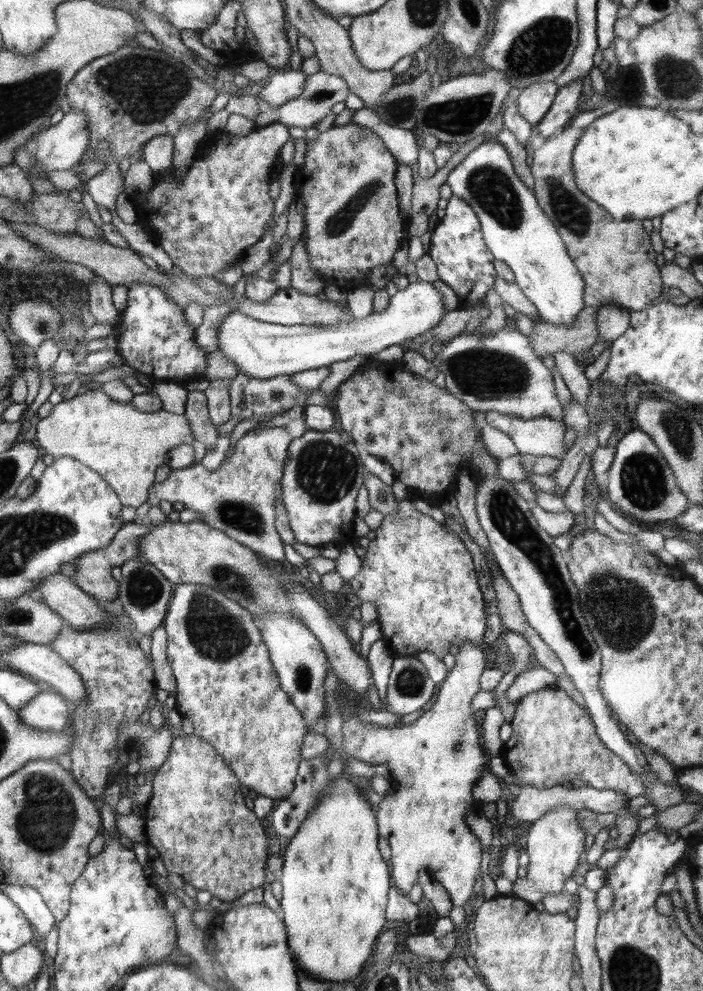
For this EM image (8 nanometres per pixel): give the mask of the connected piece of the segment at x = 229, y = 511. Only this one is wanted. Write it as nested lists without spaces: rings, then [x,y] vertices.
[[[271,427],[252,429],[236,442],[232,456],[229,456],[216,469],[210,472],[202,463],[195,463],[186,468],[168,469],[166,474],[157,479],[150,487],[148,500],[151,505],[157,505],[161,500],[168,502],[182,502],[185,508],[200,512],[203,522],[212,528],[226,533],[226,536],[237,540],[240,544],[255,551],[260,557],[270,560],[283,561],[283,540],[278,534],[276,524],[275,502],[280,497],[280,484],[284,470],[284,463],[289,455],[289,444],[293,441],[292,435],[285,427]]]

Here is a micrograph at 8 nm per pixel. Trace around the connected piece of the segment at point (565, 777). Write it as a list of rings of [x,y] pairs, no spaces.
[[[547,688],[522,696],[510,724],[512,736],[503,744],[501,756],[515,778],[508,789],[511,796],[520,791],[521,784],[542,790],[575,778],[600,790],[623,792],[630,799],[647,790],[642,777],[598,739],[589,710],[582,709],[563,689]]]

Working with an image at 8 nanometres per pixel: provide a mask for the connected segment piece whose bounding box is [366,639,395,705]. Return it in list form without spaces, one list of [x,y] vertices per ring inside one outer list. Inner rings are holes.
[[[379,639],[369,649],[367,662],[373,676],[373,684],[378,689],[381,703],[387,704],[387,686],[392,672],[394,656],[385,640]]]

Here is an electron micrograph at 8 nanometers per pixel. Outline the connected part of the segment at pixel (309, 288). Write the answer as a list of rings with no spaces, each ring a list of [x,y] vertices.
[[[297,240],[292,255],[287,261],[291,268],[291,286],[302,294],[317,295],[324,292],[325,284],[318,276],[318,272],[312,270],[312,266],[308,262],[308,255],[306,241]]]

